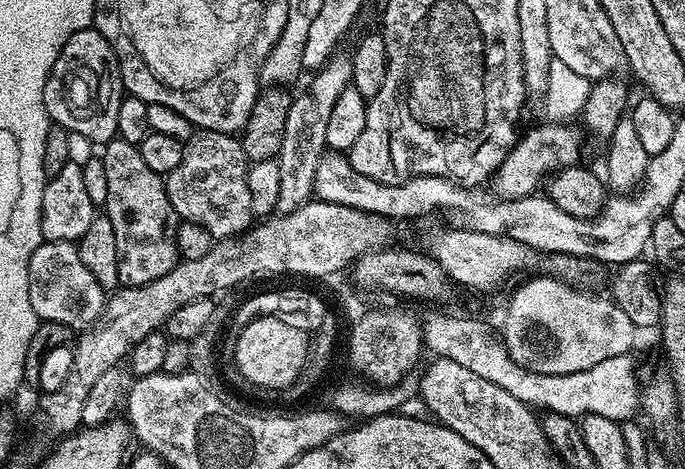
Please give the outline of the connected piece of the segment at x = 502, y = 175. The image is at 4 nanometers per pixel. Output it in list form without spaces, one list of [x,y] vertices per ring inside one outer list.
[[[541,122],[537,128],[532,129],[517,141],[517,144],[508,151],[508,156],[500,163],[494,173],[497,197],[513,200],[523,196],[531,196],[537,191],[536,186],[541,185],[542,179],[549,173],[556,173],[561,168],[570,168],[577,163],[580,154],[580,140],[571,132],[567,123]]]

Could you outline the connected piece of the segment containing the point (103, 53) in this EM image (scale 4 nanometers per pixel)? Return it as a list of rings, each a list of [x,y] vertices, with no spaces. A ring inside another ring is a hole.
[[[95,27],[83,28],[62,46],[62,54],[48,75],[44,105],[49,121],[69,132],[86,134],[93,142],[107,142],[116,136],[121,99],[119,60],[114,49]]]

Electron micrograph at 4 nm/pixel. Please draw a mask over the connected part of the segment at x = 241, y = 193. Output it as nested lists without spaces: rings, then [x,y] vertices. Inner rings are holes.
[[[196,130],[184,145],[182,162],[169,172],[164,189],[181,221],[202,226],[213,238],[228,238],[252,220],[254,203],[248,186],[248,166],[241,141],[235,135]]]

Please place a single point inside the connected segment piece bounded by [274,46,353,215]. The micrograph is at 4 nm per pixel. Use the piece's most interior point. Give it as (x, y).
(304, 143)

